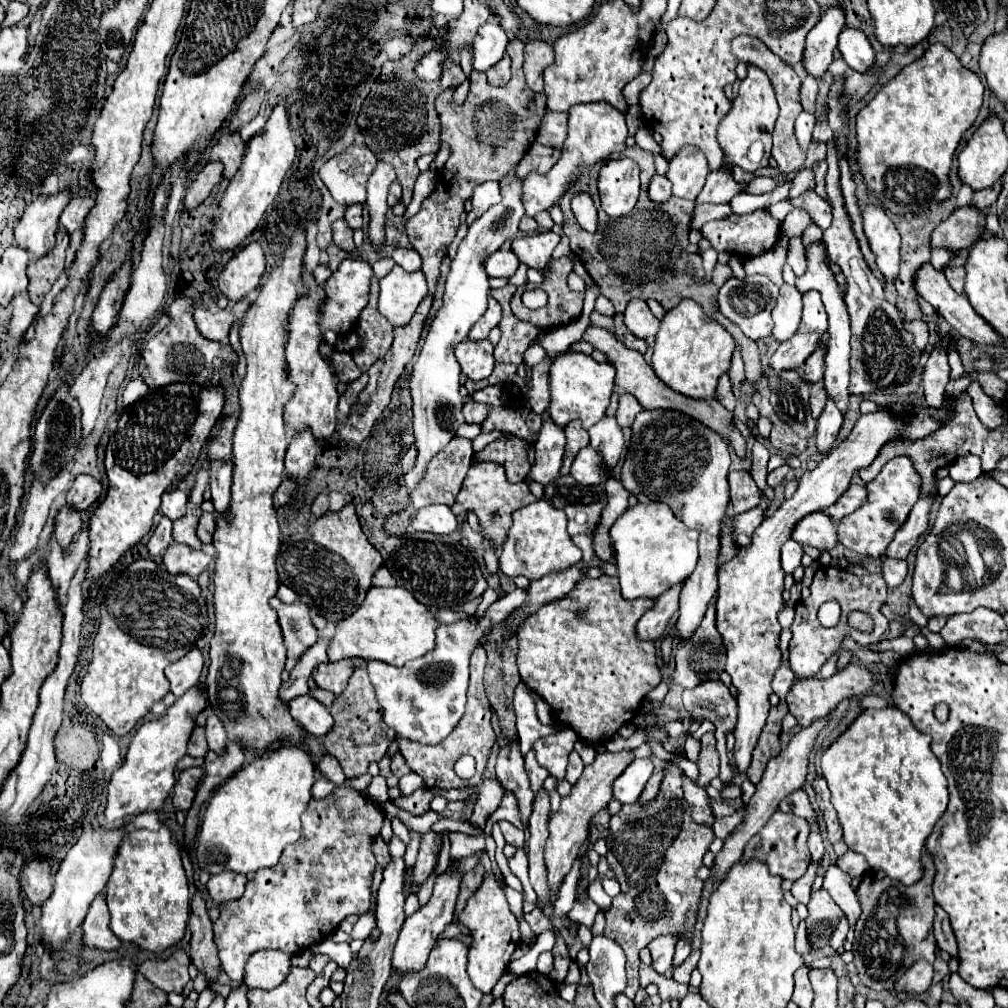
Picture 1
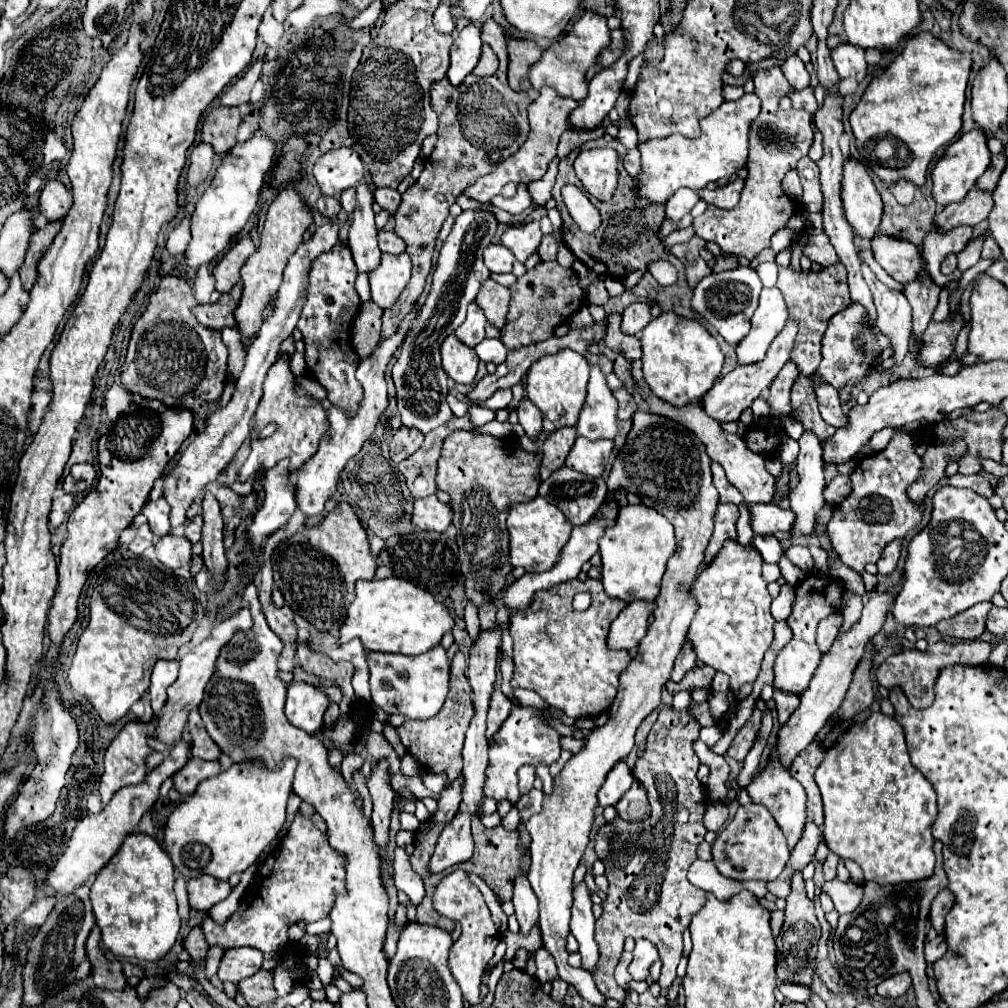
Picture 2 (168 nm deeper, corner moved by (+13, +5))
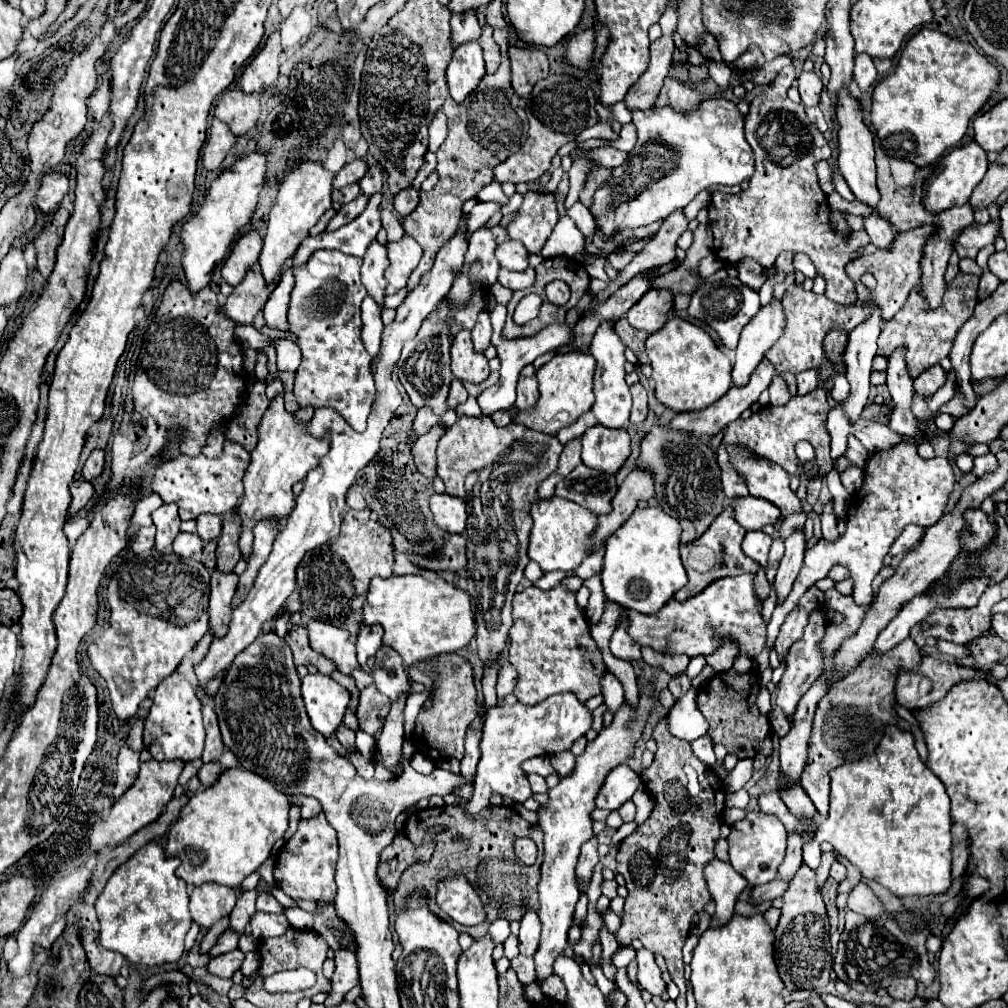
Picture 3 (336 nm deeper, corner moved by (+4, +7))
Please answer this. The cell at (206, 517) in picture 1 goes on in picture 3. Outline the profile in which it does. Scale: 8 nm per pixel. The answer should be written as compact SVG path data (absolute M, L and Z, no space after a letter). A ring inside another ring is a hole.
M216 514L198 516L196 524L198 524L198 536L204 542L210 542L210 540L220 536L220 530L222 530L222 518L220 516L216 516Z

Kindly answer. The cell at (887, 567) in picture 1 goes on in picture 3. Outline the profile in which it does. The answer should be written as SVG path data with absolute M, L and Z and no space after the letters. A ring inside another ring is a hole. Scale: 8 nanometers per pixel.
M914 524L906 526L904 532L898 536L898 540L892 544L892 548L890 548L890 556L902 556L902 554L906 554L914 544L920 542L922 536L924 536L924 528L914 526Z

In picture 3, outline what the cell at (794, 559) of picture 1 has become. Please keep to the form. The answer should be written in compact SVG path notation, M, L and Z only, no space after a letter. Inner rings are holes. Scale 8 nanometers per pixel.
M746 532L744 540L742 540L742 550L746 552L746 556L760 562L760 565L766 569L770 544L772 544L772 536L768 536L764 532Z

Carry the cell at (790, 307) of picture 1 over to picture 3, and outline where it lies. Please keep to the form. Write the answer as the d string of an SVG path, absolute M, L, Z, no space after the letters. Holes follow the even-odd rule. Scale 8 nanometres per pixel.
M774 298L770 304L762 306L760 312L742 330L732 370L734 384L742 386L748 382L754 368L764 360L764 354L784 334L784 328L786 328L786 314L782 302Z

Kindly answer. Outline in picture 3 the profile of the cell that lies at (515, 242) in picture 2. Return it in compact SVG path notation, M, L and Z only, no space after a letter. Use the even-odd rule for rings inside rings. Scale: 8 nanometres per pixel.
M526 192L518 218L512 220L506 230L512 240L520 240L528 252L538 254L552 234L558 218L554 194L542 196L538 192Z

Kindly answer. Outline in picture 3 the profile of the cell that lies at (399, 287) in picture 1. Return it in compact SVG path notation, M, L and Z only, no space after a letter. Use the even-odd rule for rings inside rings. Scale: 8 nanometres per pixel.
M404 236L398 244L388 244L390 266L384 272L384 278L388 280L386 294L396 294L406 286L408 276L418 266L420 258L422 248L414 240L410 240L410 236Z

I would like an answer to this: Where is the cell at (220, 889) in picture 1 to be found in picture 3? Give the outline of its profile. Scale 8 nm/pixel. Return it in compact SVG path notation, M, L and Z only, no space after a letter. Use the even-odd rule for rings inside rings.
M254 872L244 880L244 884L240 888L226 888L216 882L196 886L190 894L192 920L200 926L210 928L222 916L228 916L236 904L238 894L256 888L258 880L260 880L260 876L258 876L258 872Z

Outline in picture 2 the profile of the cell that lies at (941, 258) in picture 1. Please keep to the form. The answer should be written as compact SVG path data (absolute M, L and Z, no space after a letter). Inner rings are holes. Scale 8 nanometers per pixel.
M973 226L967 228L955 228L955 230L949 230L947 234L927 234L925 240L923 240L923 258L927 260L927 268L935 280L937 286L945 286L945 282L949 282L949 278L945 274L941 274L941 262L947 254L959 254L967 242L971 240L973 236Z

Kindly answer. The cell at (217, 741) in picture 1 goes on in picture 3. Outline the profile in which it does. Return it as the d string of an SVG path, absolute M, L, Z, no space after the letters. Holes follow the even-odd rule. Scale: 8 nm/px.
M212 700L202 702L202 716L204 716L204 728L206 728L206 746L204 746L202 760L204 762L218 760L218 756L224 752L224 744L222 744L222 738L220 738L220 730L218 730Z

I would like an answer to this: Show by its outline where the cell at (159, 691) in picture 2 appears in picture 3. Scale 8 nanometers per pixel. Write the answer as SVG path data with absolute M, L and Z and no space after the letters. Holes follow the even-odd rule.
M172 672L154 690L154 704L152 704L150 714L146 718L146 724L144 724L144 748L150 750L154 760L174 760L174 758L180 758L180 760L188 762L188 760L194 760L194 758L202 756L204 726L202 726L202 714L200 714L200 700L196 696L196 688L178 672Z

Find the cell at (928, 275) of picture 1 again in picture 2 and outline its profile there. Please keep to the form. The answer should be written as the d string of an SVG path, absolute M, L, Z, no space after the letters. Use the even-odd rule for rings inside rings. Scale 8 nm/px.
M877 234L871 240L871 250L881 268L897 282L903 284L917 278L921 270L921 256L917 252L917 246L911 242L901 242L899 238Z

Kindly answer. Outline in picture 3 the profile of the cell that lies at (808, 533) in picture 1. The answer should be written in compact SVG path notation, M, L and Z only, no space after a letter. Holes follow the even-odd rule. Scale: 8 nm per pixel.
M754 496L732 500L732 508L736 522L746 530L762 530L764 526L782 520L782 514L774 504Z

